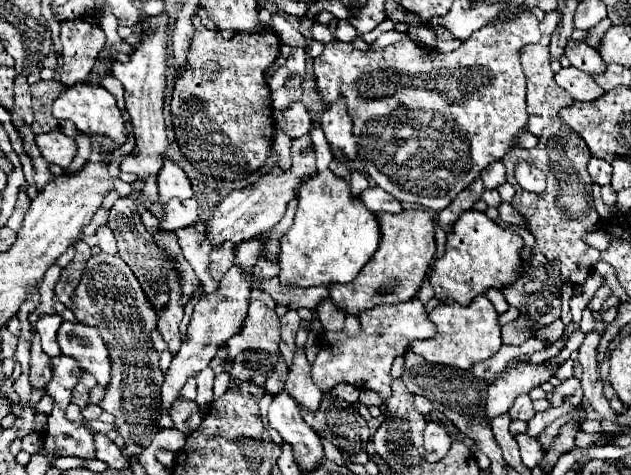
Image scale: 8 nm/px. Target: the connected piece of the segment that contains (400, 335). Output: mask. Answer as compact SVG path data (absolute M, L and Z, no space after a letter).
M413 298L409 302L399 304L379 304L377 308L359 312L361 334L351 338L343 336L339 340L339 332L325 332L321 336L321 350L313 364L313 382L321 392L329 392L337 384L351 384L361 390L373 390L381 396L383 404L389 400L391 392L391 364L393 360L407 350L413 340L427 340L435 336L435 324L429 320L425 306Z

